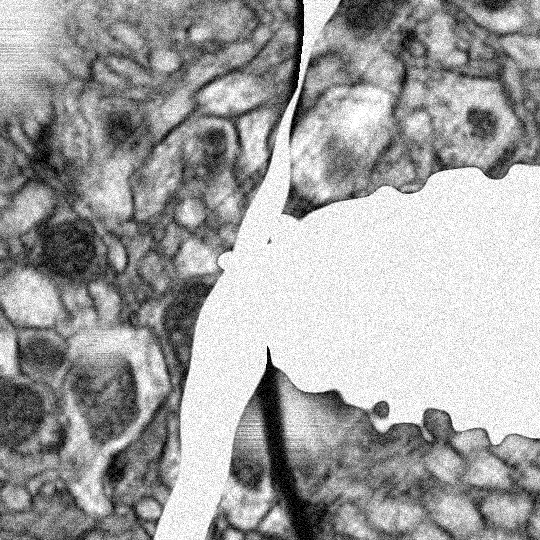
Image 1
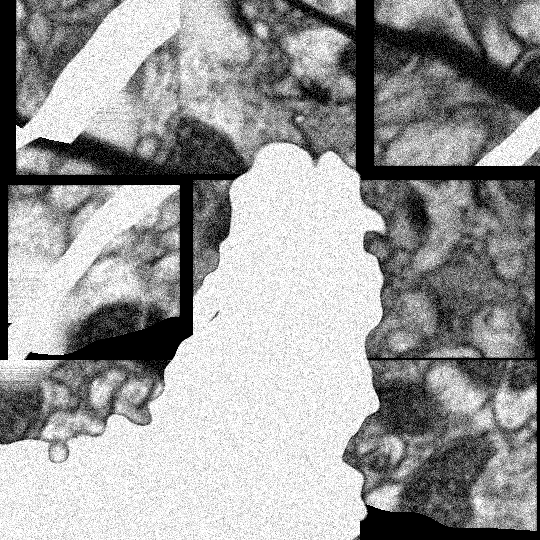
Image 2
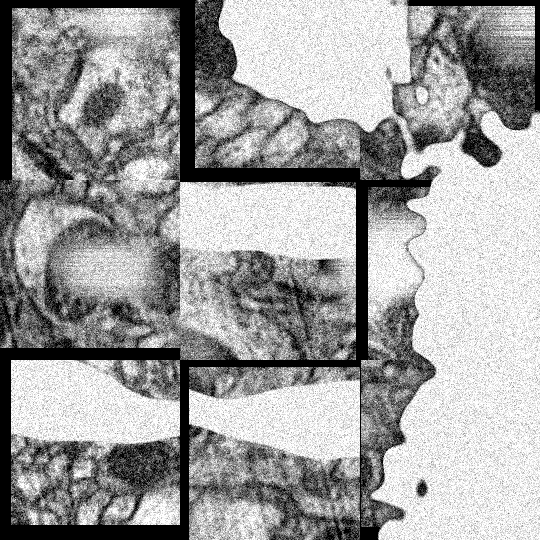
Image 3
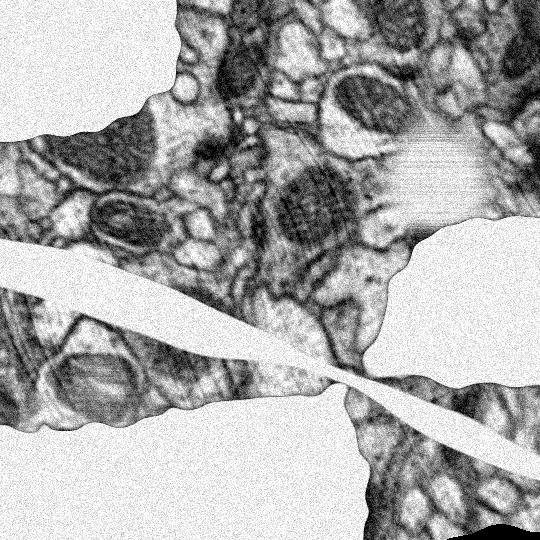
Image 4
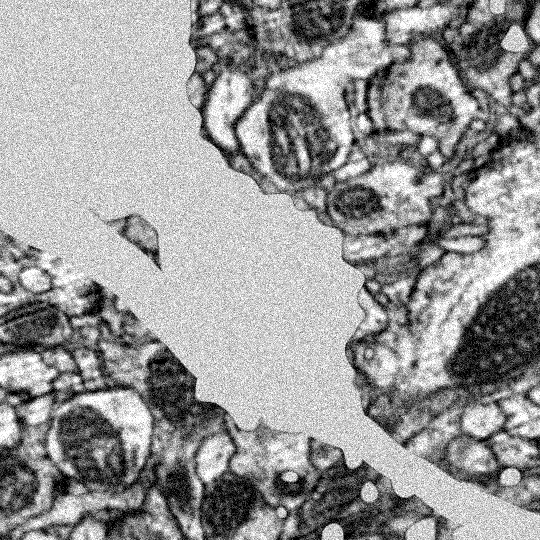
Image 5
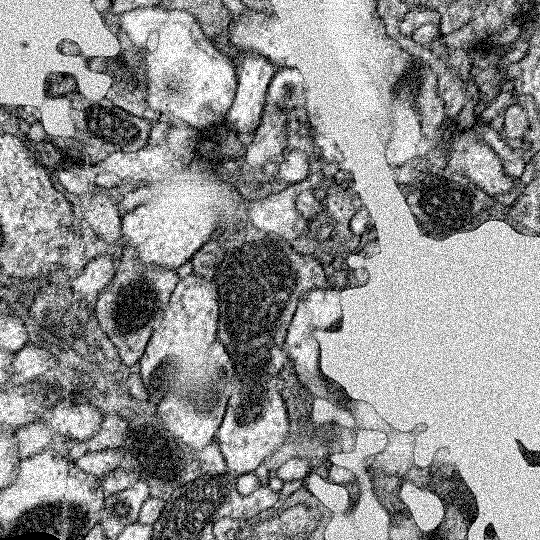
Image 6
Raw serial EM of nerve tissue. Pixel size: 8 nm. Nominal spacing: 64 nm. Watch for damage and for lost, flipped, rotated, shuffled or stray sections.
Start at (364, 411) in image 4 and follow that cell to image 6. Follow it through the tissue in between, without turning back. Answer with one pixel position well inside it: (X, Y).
(91, 279)

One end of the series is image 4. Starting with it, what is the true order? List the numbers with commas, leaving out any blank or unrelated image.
4, 5, 3, 2, 1, 6

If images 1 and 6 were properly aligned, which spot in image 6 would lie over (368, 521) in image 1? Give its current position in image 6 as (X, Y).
(91, 432)

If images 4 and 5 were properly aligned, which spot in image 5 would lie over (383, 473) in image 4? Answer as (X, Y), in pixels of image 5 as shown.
(447, 397)

